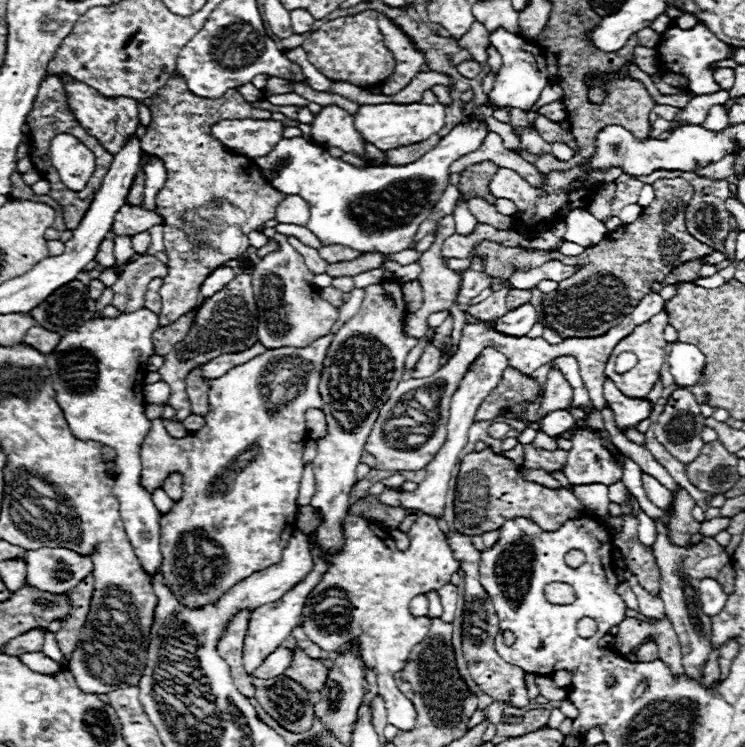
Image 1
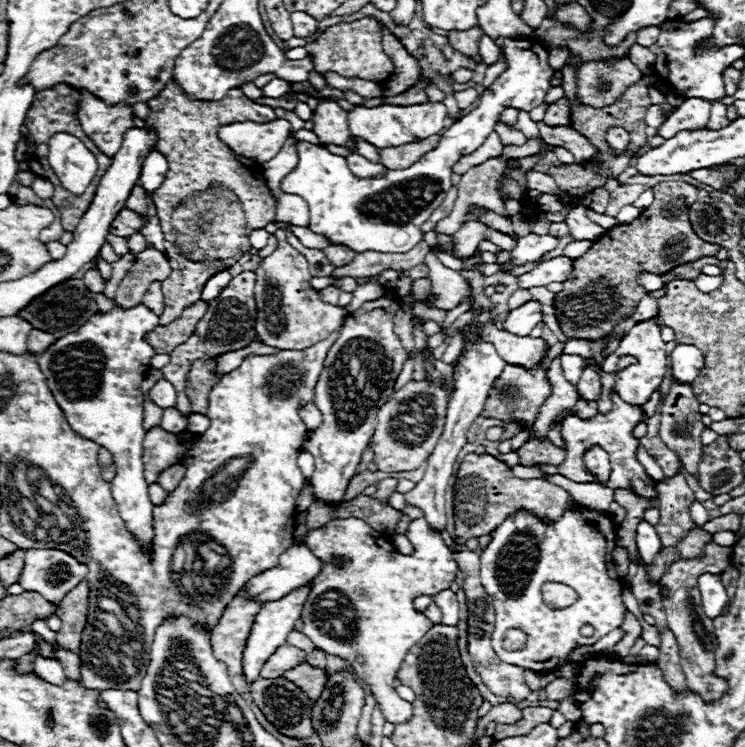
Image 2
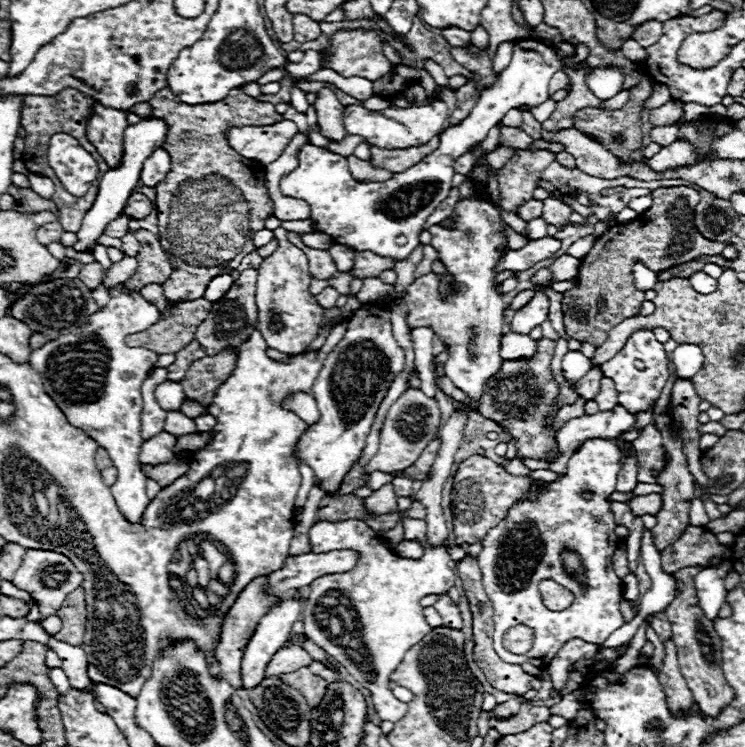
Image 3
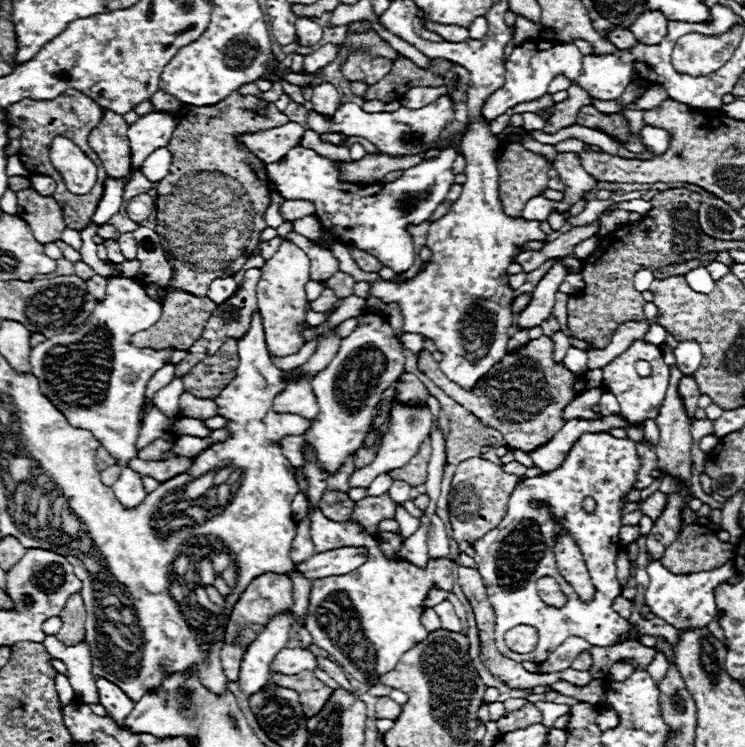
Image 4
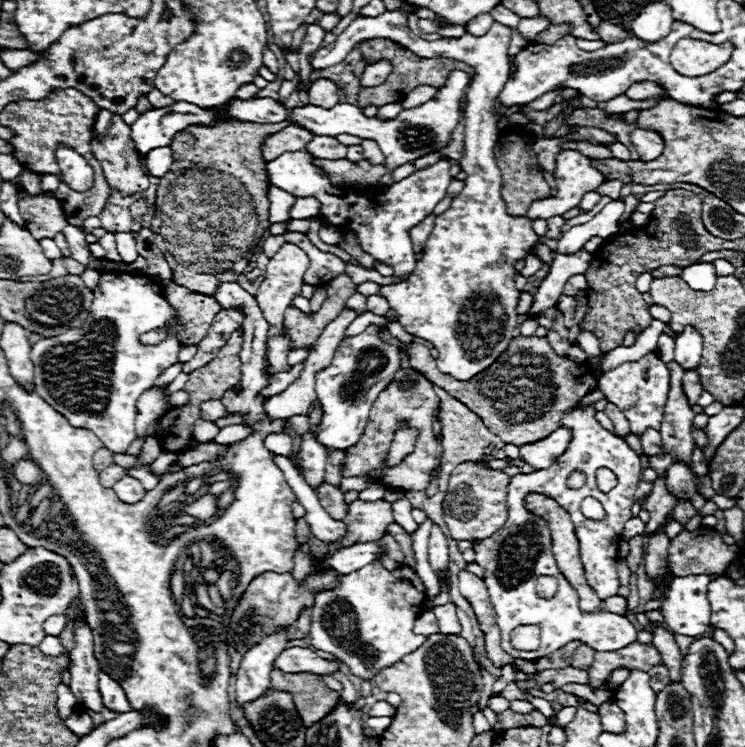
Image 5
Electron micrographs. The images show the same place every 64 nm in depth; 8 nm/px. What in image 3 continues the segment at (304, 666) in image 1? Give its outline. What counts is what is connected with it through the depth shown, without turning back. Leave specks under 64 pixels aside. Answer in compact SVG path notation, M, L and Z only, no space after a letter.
M300 668L296 672L290 672L290 674L282 674L280 676L288 686L294 686L296 690L302 692L302 696L306 698L308 706L310 708L316 708L326 692L326 686L328 682L316 674L312 674L308 668Z

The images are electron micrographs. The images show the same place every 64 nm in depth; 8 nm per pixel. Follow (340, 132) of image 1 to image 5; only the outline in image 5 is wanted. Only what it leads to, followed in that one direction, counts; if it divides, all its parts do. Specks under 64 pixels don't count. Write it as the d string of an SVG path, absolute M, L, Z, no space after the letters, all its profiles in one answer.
M320 78L314 80L310 90L308 90L308 98L314 106L336 106L338 102L338 88L332 80Z

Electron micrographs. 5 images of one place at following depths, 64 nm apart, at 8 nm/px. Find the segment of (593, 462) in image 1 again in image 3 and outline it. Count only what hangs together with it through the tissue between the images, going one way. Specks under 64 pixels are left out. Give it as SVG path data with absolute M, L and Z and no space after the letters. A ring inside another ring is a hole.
M620 404L610 412L598 412L592 416L568 420L556 434L560 456L556 462L550 462L552 472L564 474L570 456L580 448L580 442L584 442L584 438L612 438L612 442L626 442L622 434L634 428L634 424L636 416L628 414L628 410L624 410ZM632 448L630 456L626 460L622 460L622 468L618 474L618 492L632 492L638 484L638 458L636 458L636 450Z

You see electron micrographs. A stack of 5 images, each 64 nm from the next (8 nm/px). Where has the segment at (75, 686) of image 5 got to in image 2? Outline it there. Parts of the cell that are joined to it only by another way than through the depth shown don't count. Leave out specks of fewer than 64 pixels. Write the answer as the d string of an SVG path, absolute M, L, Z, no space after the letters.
M58 648L58 660L64 666L64 672L68 678L76 678L78 676L78 666L80 666L80 656L76 652L68 652Z

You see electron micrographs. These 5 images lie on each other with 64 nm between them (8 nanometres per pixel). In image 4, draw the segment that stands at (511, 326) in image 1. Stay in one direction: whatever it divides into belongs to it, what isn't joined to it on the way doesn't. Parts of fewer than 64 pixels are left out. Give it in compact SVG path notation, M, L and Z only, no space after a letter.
M558 260L548 270L548 274L538 282L536 290L532 292L530 304L518 314L518 328L520 330L530 330L534 326L540 326L546 318L550 318L552 306L554 306L554 294L558 292L558 286L564 278L566 278L566 268Z

